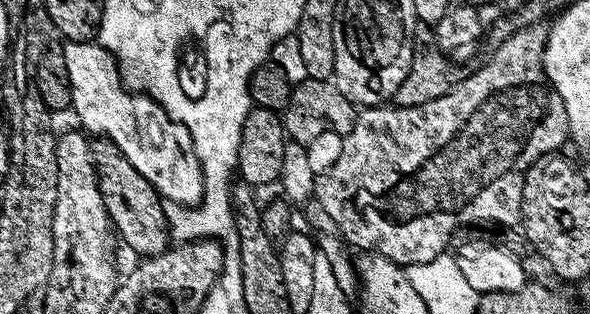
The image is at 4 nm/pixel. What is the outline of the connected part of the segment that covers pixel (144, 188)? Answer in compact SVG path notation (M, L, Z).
M100 136L91 143L92 162L96 165L98 184L102 192L102 202L106 204L106 212L111 229L141 259L158 257L169 249L170 231L168 228L168 211L165 199L159 192L122 156L120 149L107 138Z

